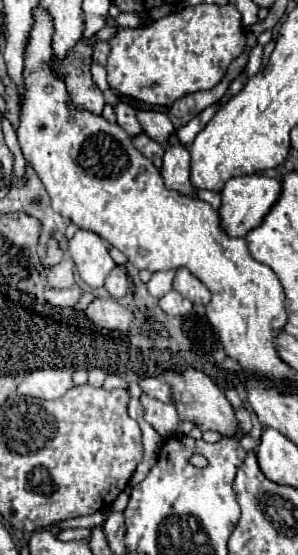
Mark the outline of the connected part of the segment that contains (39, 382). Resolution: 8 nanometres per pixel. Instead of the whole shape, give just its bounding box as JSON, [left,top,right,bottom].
[17,369,73,399]

